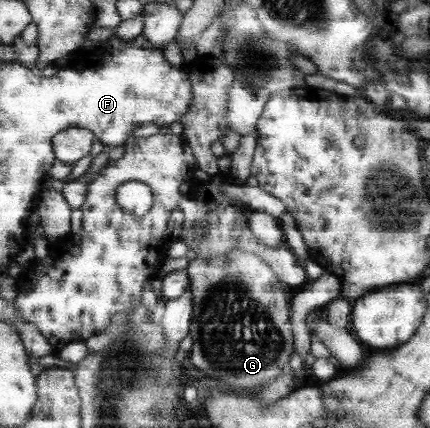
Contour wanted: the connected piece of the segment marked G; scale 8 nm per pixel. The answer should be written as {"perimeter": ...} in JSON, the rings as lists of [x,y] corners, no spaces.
{"perimeter":[[[232,249],[213,259],[197,257],[186,269],[191,278],[194,301],[190,335],[194,341],[191,360],[196,368],[220,380],[220,386],[226,384],[228,389],[255,391],[262,390],[292,367],[291,356],[296,348],[291,323],[291,301],[297,290],[285,286],[264,257],[250,254],[244,249]]]}

